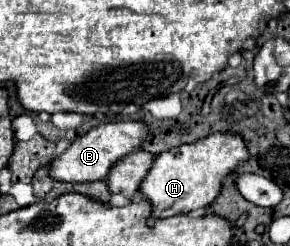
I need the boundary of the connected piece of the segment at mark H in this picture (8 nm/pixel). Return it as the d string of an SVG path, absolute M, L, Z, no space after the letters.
M210 134L196 144L182 144L176 146L176 150L166 150L158 154L138 188L138 194L146 198L152 208L148 224L154 224L160 218L186 214L212 204L222 190L222 178L246 158L248 150L244 148L244 140L236 134Z

